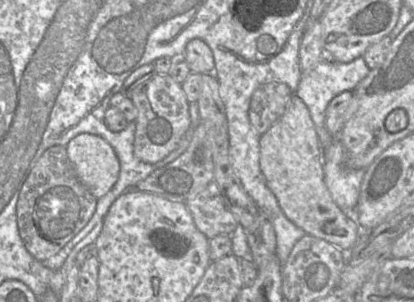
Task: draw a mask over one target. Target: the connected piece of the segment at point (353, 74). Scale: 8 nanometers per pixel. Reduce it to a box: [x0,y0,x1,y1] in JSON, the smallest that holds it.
[295,57,370,149]

